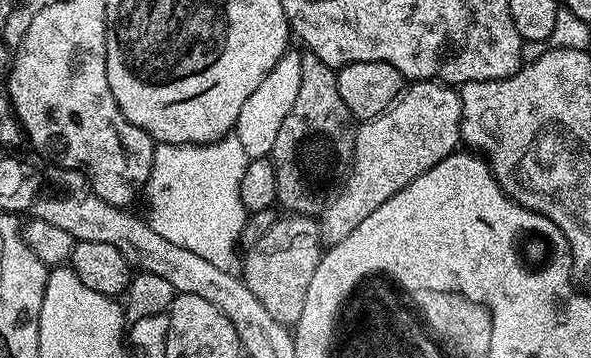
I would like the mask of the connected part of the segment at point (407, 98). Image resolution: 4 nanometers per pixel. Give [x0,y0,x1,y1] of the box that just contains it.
[317,81,461,244]

